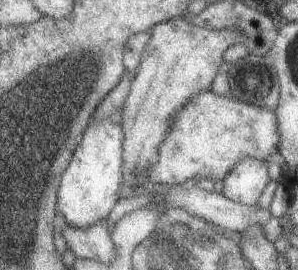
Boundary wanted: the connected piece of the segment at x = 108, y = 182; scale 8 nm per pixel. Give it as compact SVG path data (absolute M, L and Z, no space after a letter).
M120 117L102 119L88 123L80 143L74 149L72 157L60 174L56 190L56 211L64 217L70 227L84 229L105 219L118 197L118 187L122 179L121 143L123 133Z

